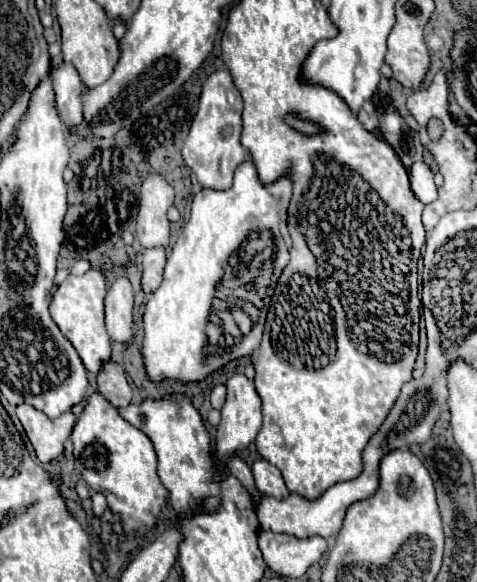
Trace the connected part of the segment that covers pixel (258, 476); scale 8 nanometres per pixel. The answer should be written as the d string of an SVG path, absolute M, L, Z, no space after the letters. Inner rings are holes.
M257 460L251 470L253 470L255 484L261 490L261 494L273 496L277 500L283 500L283 498L289 496L285 480L283 480L281 472L273 464L269 464L267 460Z

